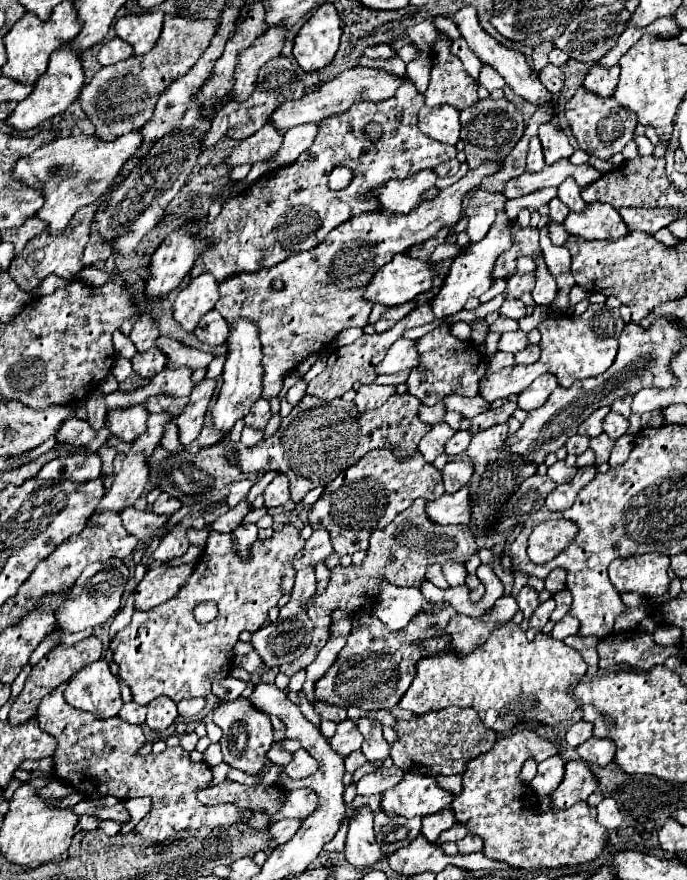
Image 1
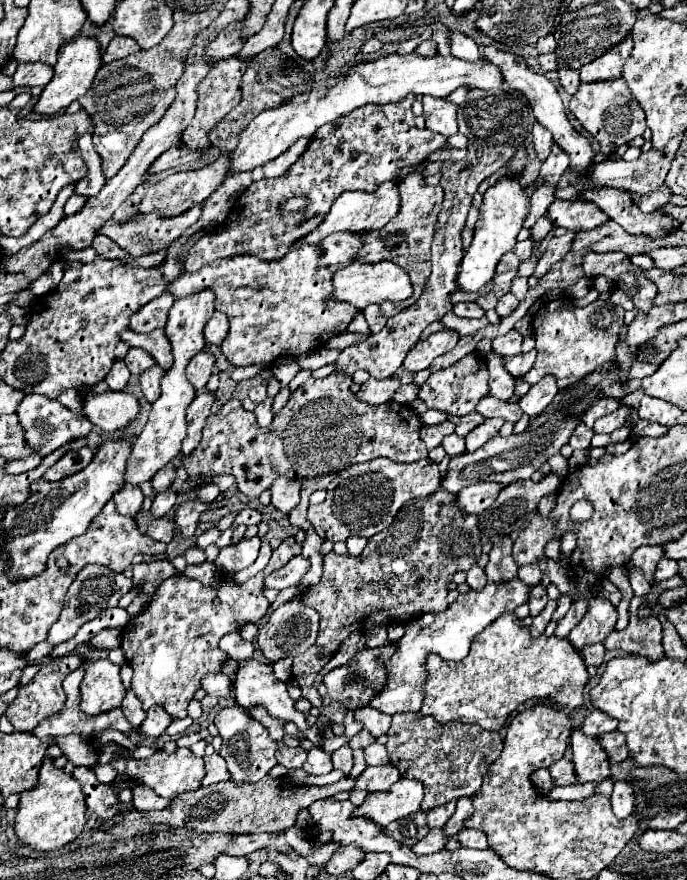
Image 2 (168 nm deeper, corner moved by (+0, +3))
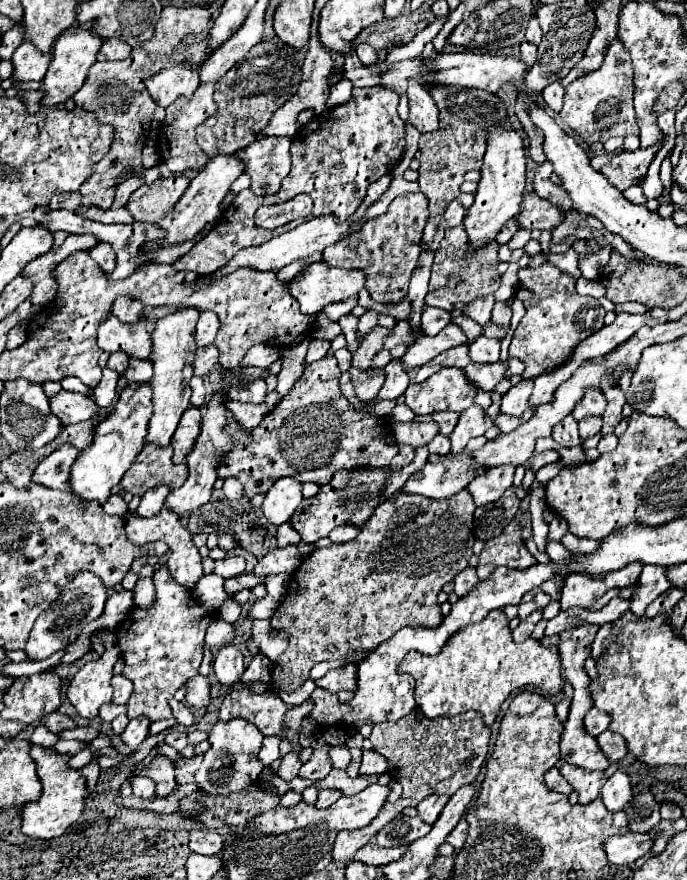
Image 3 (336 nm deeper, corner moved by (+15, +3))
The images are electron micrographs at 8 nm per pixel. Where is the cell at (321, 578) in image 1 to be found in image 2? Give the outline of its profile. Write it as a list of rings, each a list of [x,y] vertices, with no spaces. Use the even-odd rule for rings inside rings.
[[[331,372],[325,378],[309,378],[291,394],[285,408],[281,408],[275,414],[267,432],[255,428],[255,414],[247,412],[239,400],[229,400],[227,404],[223,404],[219,414],[209,416],[207,426],[203,430],[203,440],[199,442],[195,452],[191,456],[181,458],[183,466],[187,468],[195,484],[203,484],[203,478],[231,474],[237,478],[239,490],[251,500],[259,498],[259,492],[263,492],[265,488],[271,488],[273,480],[279,476],[289,476],[303,482],[301,502],[289,514],[291,526],[297,526],[307,534],[301,554],[311,562],[311,568],[299,582],[299,586],[303,588],[319,584],[321,570],[323,570],[323,556],[320,553],[323,539],[307,522],[309,496],[315,490],[325,488],[347,466],[373,460],[377,456],[369,448],[369,440],[365,436],[367,430],[375,426],[375,434],[379,434],[379,446],[383,446],[383,456],[399,458],[399,462],[413,462],[419,458],[427,458],[427,448],[421,446],[419,440],[421,422],[417,412],[397,402],[387,402],[379,406],[363,404],[349,390],[351,382],[353,380],[349,374],[337,374],[337,372]],[[385,430],[387,430],[387,438],[385,438]],[[385,440],[387,440],[387,454],[385,454]]]

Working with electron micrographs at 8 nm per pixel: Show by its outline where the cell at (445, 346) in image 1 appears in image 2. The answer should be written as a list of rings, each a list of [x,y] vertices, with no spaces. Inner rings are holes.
[[[467,354],[465,358],[461,358],[453,366],[431,374],[429,380],[421,386],[419,398],[427,404],[427,408],[437,408],[437,410],[443,410],[447,414],[465,416],[465,414],[475,410],[479,398],[489,394],[489,384],[487,382],[489,382],[487,364],[481,358],[477,358],[475,354]]]

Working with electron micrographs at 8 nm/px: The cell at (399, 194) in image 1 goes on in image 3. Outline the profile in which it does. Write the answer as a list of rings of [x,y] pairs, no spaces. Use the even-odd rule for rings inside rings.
[[[386,174],[384,178],[372,182],[372,184],[368,186],[366,198],[364,198],[362,204],[356,208],[356,214],[348,216],[344,222],[338,222],[338,218],[336,218],[334,214],[316,216],[316,218],[312,218],[312,220],[308,220],[308,222],[296,226],[294,230],[284,232],[284,234],[280,234],[280,236],[276,236],[276,238],[272,238],[272,240],[260,244],[260,246],[252,246],[252,248],[244,248],[244,250],[240,250],[240,252],[238,252],[238,254],[236,254],[224,268],[220,268],[216,274],[230,274],[232,270],[236,270],[236,268],[240,268],[240,266],[248,266],[248,268],[256,268],[256,270],[280,270],[280,268],[288,266],[288,264],[294,262],[294,260],[300,260],[300,258],[310,256],[310,254],[314,254],[314,252],[322,252],[326,246],[336,244],[338,240],[342,240],[344,234],[350,230],[350,226],[356,224],[356,222],[360,222],[360,220],[364,218],[366,210],[368,210],[368,208],[370,208],[370,206],[372,206],[372,204],[374,204],[386,190],[388,190],[390,180],[392,180],[392,176]]]

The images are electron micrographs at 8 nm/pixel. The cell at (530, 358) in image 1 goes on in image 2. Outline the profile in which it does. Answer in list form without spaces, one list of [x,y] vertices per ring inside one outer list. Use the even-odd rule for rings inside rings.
[[[533,350],[533,352],[527,352],[527,354],[503,358],[503,368],[505,368],[513,378],[521,378],[521,376],[525,376],[525,374],[531,370],[533,362],[535,362],[535,350]]]

